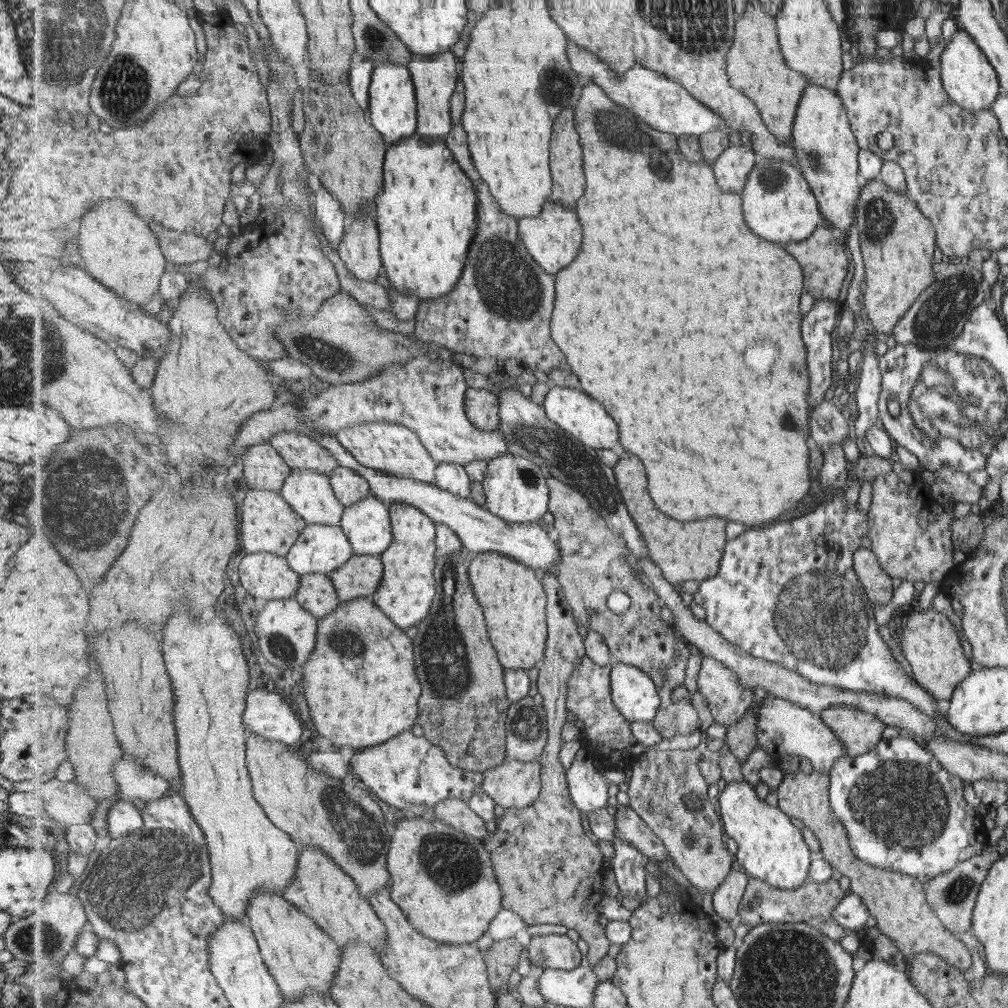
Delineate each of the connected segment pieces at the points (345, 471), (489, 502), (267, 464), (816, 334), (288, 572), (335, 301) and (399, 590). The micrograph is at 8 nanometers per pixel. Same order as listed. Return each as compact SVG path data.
M336 468L336 471L330 476L330 481L337 499L345 507L361 502L367 496L373 496L367 478L361 476L352 468Z
M507 452L488 461L487 475L482 482L486 509L510 523L536 523L550 512L551 493L546 468L536 461Z
M270 442L247 447L241 459L250 489L280 493L291 476L292 468Z
M816 299L815 306L809 314L803 318L803 336L805 336L805 346L809 352L809 376L811 376L811 396L809 396L809 406L816 408L824 402L825 394L829 386L837 382L838 377L833 364L833 330L837 326L839 308L837 301L833 299Z
M247 553L239 564L242 585L255 598L267 601L295 596L300 575L291 568L286 556L272 553Z
M341 290L325 300L310 319L287 320L276 327L276 338L288 356L311 368L319 379L334 385L363 383L393 363L407 363L422 353L409 344L409 335L379 328L373 316L349 292Z
M406 503L389 507L392 518L393 544L383 552L384 578L373 596L377 606L402 629L417 628L427 619L436 599L437 536L436 523L420 509Z

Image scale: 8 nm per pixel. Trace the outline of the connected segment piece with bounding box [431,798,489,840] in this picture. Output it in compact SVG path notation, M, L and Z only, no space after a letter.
M463 799L442 800L434 808L431 817L439 818L478 839L484 840L489 835L485 826L486 820L470 807L469 801Z

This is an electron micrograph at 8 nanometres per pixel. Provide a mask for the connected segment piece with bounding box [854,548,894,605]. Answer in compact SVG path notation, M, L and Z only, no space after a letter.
M861 548L855 552L854 560L854 571L868 593L870 601L884 605L885 602L889 602L894 586L891 586L891 578L883 572L880 562L877 561L877 554L871 549Z

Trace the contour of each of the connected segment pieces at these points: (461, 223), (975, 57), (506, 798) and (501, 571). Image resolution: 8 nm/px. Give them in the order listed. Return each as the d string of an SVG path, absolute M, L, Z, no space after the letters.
M418 133L413 134L395 146L387 147L384 162L384 183L377 196L376 205L380 230L381 254L384 260L384 270L385 274L387 274L387 280L392 282L392 285L396 289L404 293L409 293L410 295L418 296L421 301L444 297L455 289L464 274L466 264L468 263L469 251L472 248L472 242L476 238L476 232L478 231L479 198L477 186L468 177L464 169L459 166L459 162L457 162L452 149L444 141L436 141L429 137L422 137Z
M957 26L951 40L944 46L940 56L940 80L944 91L948 93L951 100L965 110L977 111L990 109L996 100L997 79L993 68L989 65L988 58L980 51L979 45L972 40L969 33Z
M509 760L505 764L484 773L484 790L497 805L506 811L521 810L540 798L542 788L542 764Z
M485 552L474 555L468 568L471 585L487 620L489 638L498 652L500 663L505 669L539 668L545 658L548 642L548 596L541 576L533 567L510 556Z

